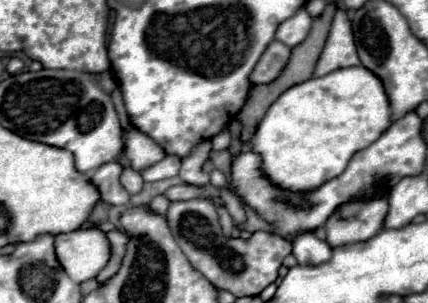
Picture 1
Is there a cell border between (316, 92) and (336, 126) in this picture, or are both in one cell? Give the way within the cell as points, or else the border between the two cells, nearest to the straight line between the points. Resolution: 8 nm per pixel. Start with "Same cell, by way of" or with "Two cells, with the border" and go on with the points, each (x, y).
Same cell, by way of (323, 116)

